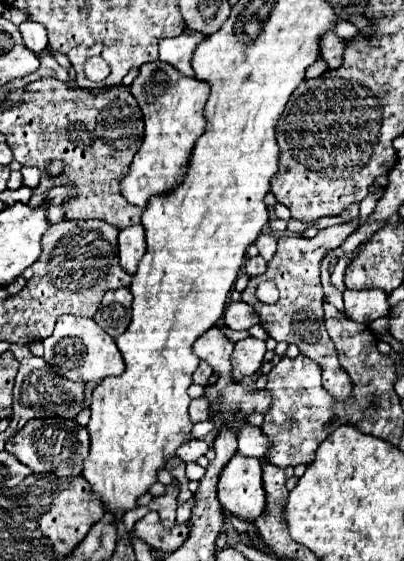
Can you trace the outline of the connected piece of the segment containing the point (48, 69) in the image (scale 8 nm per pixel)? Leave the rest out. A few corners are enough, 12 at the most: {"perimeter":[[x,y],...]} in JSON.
{"perimeter":[[43,52],[39,78],[53,76],[69,80],[67,70],[61,68],[49,52]]}

